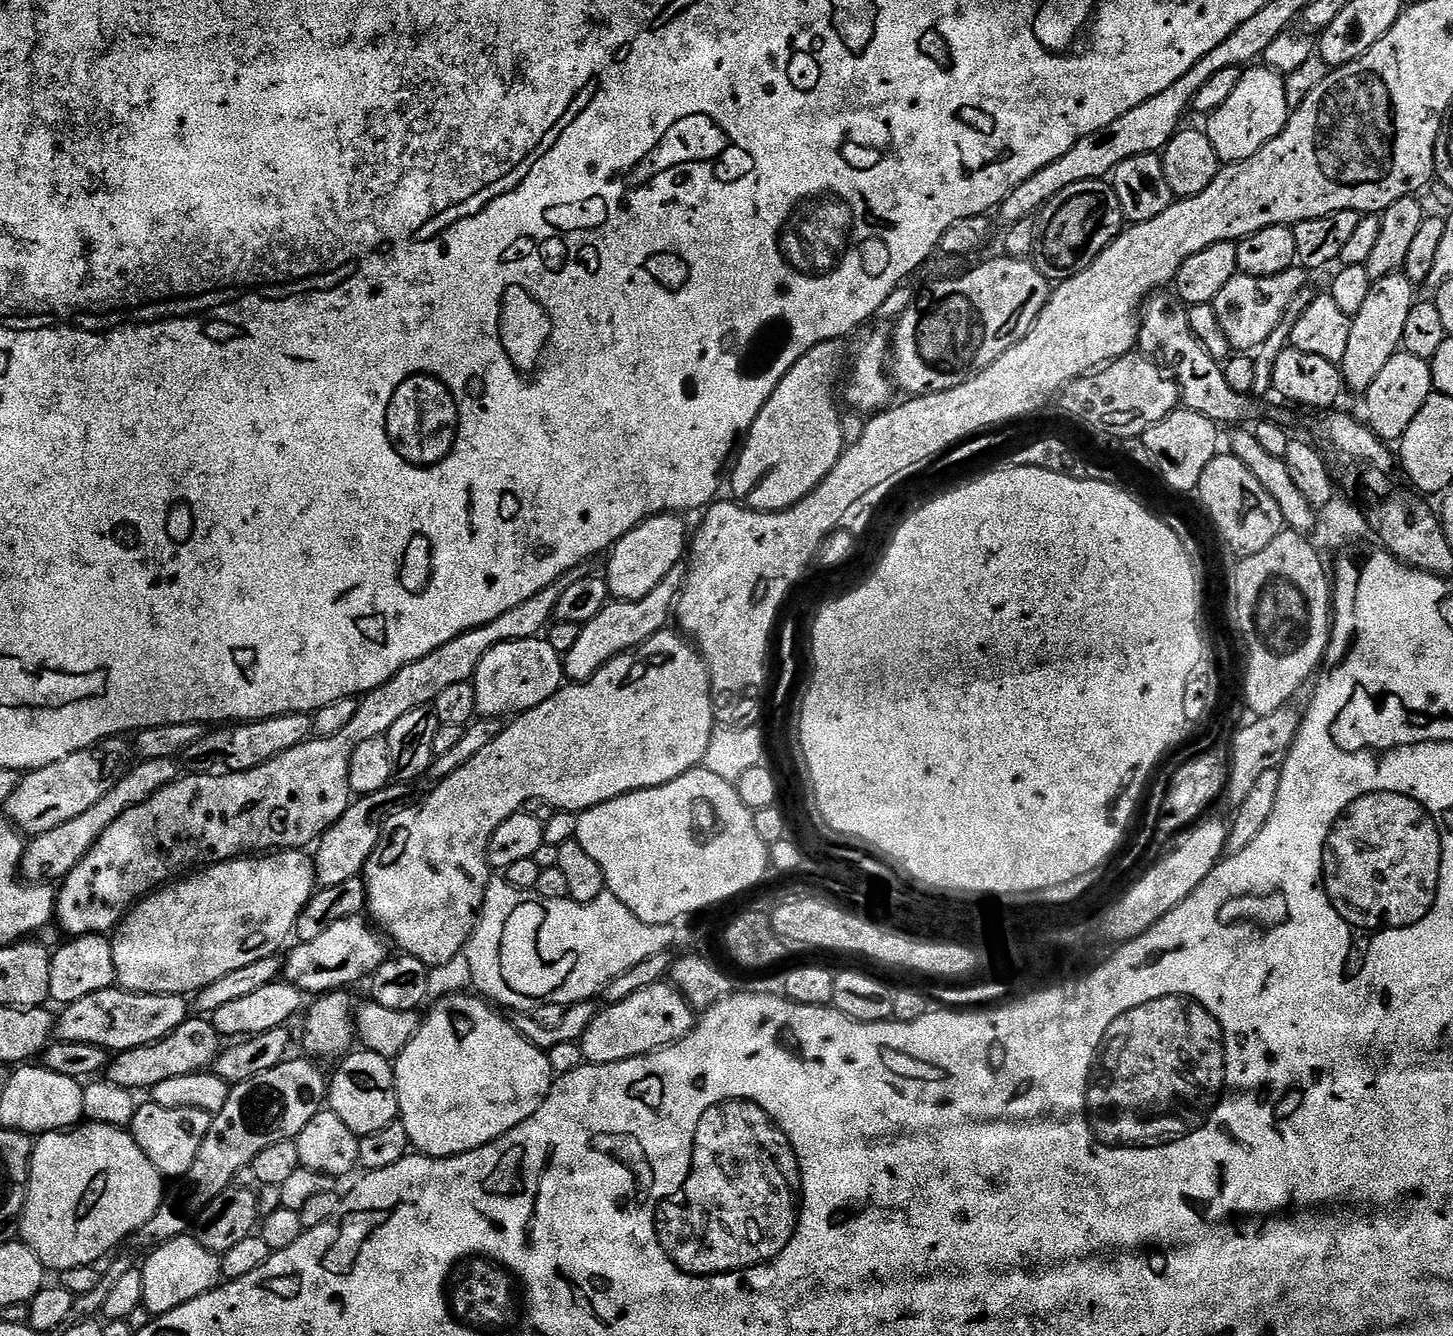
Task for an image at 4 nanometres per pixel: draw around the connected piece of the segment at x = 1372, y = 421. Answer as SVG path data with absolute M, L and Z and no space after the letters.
M1401 350L1394 358L1390 358L1390 362L1386 362L1382 374L1378 374L1378 378L1374 378L1374 382L1368 387L1366 423L1381 440L1398 442L1406 434L1406 426L1414 422L1414 414L1422 410L1433 392L1431 363L1422 358L1414 358L1414 354Z

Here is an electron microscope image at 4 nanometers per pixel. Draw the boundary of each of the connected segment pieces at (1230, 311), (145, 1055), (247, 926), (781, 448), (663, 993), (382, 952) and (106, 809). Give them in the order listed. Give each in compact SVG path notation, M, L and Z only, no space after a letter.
M1299 266L1288 268L1282 274L1273 276L1246 276L1238 274L1218 290L1216 299L1211 305L1218 314L1218 326L1222 326L1222 334L1230 342L1234 350L1255 350L1260 347L1270 334L1274 334L1274 326L1282 322L1294 294L1305 287L1305 269Z
M189 1018L182 1022L182 1026L178 1026L169 1036L158 1042L115 1053L114 1059L106 1069L106 1079L114 1082L114 1086L151 1090L158 1086L158 1082L167 1082L169 1078L211 1069L221 1051L222 1037L212 1025L211 1019Z
M276 850L271 854L256 854L251 858L224 860L220 864L201 867L195 874L185 875L183 878L177 879L175 882L169 883L167 886L145 896L120 921L114 935L111 937L116 984L126 992L184 996L185 994L199 992L200 989L210 986L210 982L218 982L218 978L222 978L222 974L230 974L230 970L242 970L242 966L250 966L250 962L258 962L258 958L270 958L277 955L281 951L279 948L282 947L281 949L283 949L289 943L289 941L287 942L288 936L290 940L290 937L295 933L298 914L302 914L306 902L310 902L310 898L313 892L317 891L317 888L316 866L313 857L304 850Z
M831 340L814 346L780 379L774 394L762 406L758 418L748 429L742 440L742 447L735 457L736 469L732 472L732 492L737 501L743 502L756 512L781 512L793 508L806 494L814 491L818 485L834 470L840 455L844 453L841 409L836 409L836 379L840 376L840 367L849 359L847 343L844 340Z
M661 982L646 986L646 990L638 990L638 994L630 994L630 998L622 1002L601 1007L578 1043L587 1063L622 1062L677 1044L691 1034L697 1019L697 1013L680 989L671 983Z
M363 915L342 918L342 922L330 926L330 930L325 930L311 942L297 943L296 948L289 947L288 956L283 957L283 979L305 994L344 990L352 986L348 984L356 984L359 980L367 981L384 965L384 961L389 959L390 944L367 919L364 919Z
M154 758L153 760L140 760L125 774L117 779L110 790L90 810L78 814L78 818L70 818L70 822L62 822L62 826L54 826L54 830L46 830L46 834L38 834L31 837L25 843L24 856L20 859L20 876L27 883L42 884L45 882L60 882L65 876L86 858L86 854L102 838L104 831L110 826L110 822L118 822L126 810L146 802L158 790L162 790L167 784L172 784L178 778L176 772L178 764L170 758Z

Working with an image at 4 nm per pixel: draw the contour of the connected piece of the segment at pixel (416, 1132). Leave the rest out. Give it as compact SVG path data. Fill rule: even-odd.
M453 994L435 1001L431 1007L406 1050L394 1061L400 1103L398 1118L406 1126L412 1148L419 1155L446 1158L478 1150L526 1122L550 1094L554 1073L547 1051L518 1034L507 1015L497 1011L487 999L476 994Z

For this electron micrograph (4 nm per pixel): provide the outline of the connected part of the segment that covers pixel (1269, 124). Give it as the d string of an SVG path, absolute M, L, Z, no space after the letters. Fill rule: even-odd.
M1248 66L1241 71L1234 94L1207 117L1206 131L1221 161L1239 162L1258 154L1266 142L1274 139L1287 126L1289 115L1284 76L1267 66Z

